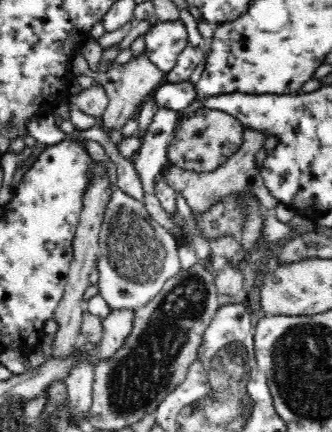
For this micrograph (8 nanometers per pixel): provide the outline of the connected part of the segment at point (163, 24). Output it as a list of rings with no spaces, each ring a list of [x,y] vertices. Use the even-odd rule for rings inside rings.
[[[158,20],[143,34],[145,55],[162,71],[169,73],[179,54],[187,47],[186,25],[176,20]]]

